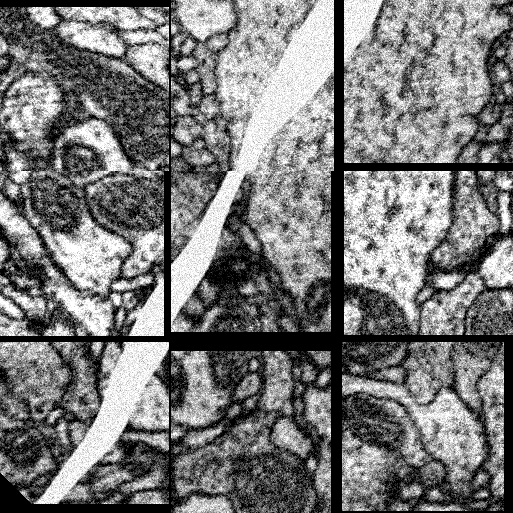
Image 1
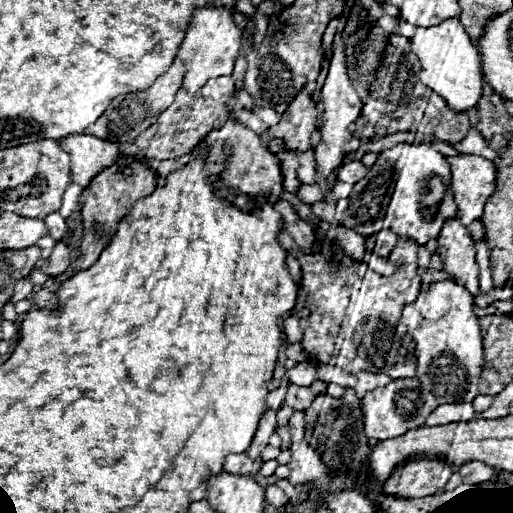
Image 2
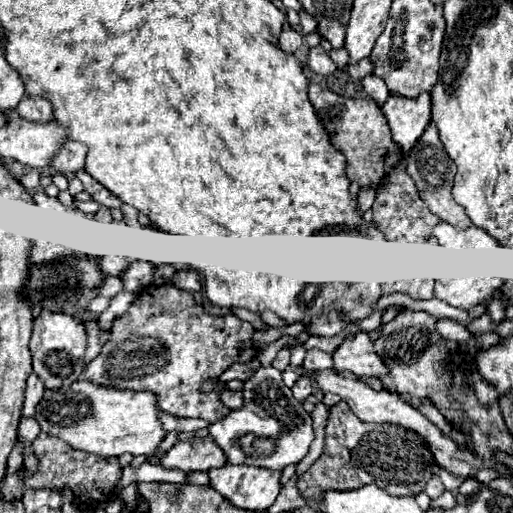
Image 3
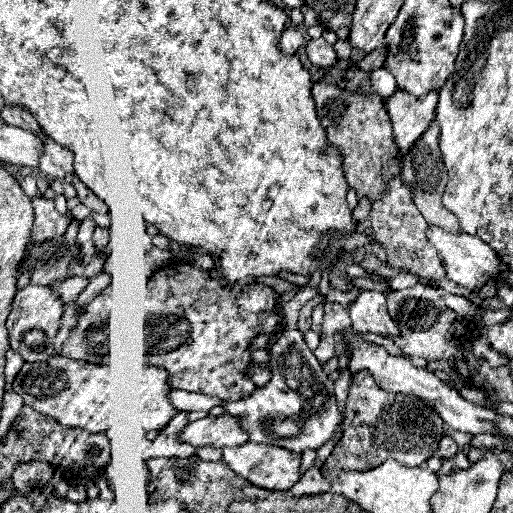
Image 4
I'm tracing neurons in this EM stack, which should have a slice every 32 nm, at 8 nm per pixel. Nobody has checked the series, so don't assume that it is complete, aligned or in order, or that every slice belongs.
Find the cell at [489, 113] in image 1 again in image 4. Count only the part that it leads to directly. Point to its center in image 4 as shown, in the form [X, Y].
[290, 42]

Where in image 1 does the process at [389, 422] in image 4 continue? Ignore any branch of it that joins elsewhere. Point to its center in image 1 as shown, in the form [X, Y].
[263, 484]

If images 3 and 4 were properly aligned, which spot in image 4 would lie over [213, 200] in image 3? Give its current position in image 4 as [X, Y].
[218, 207]

